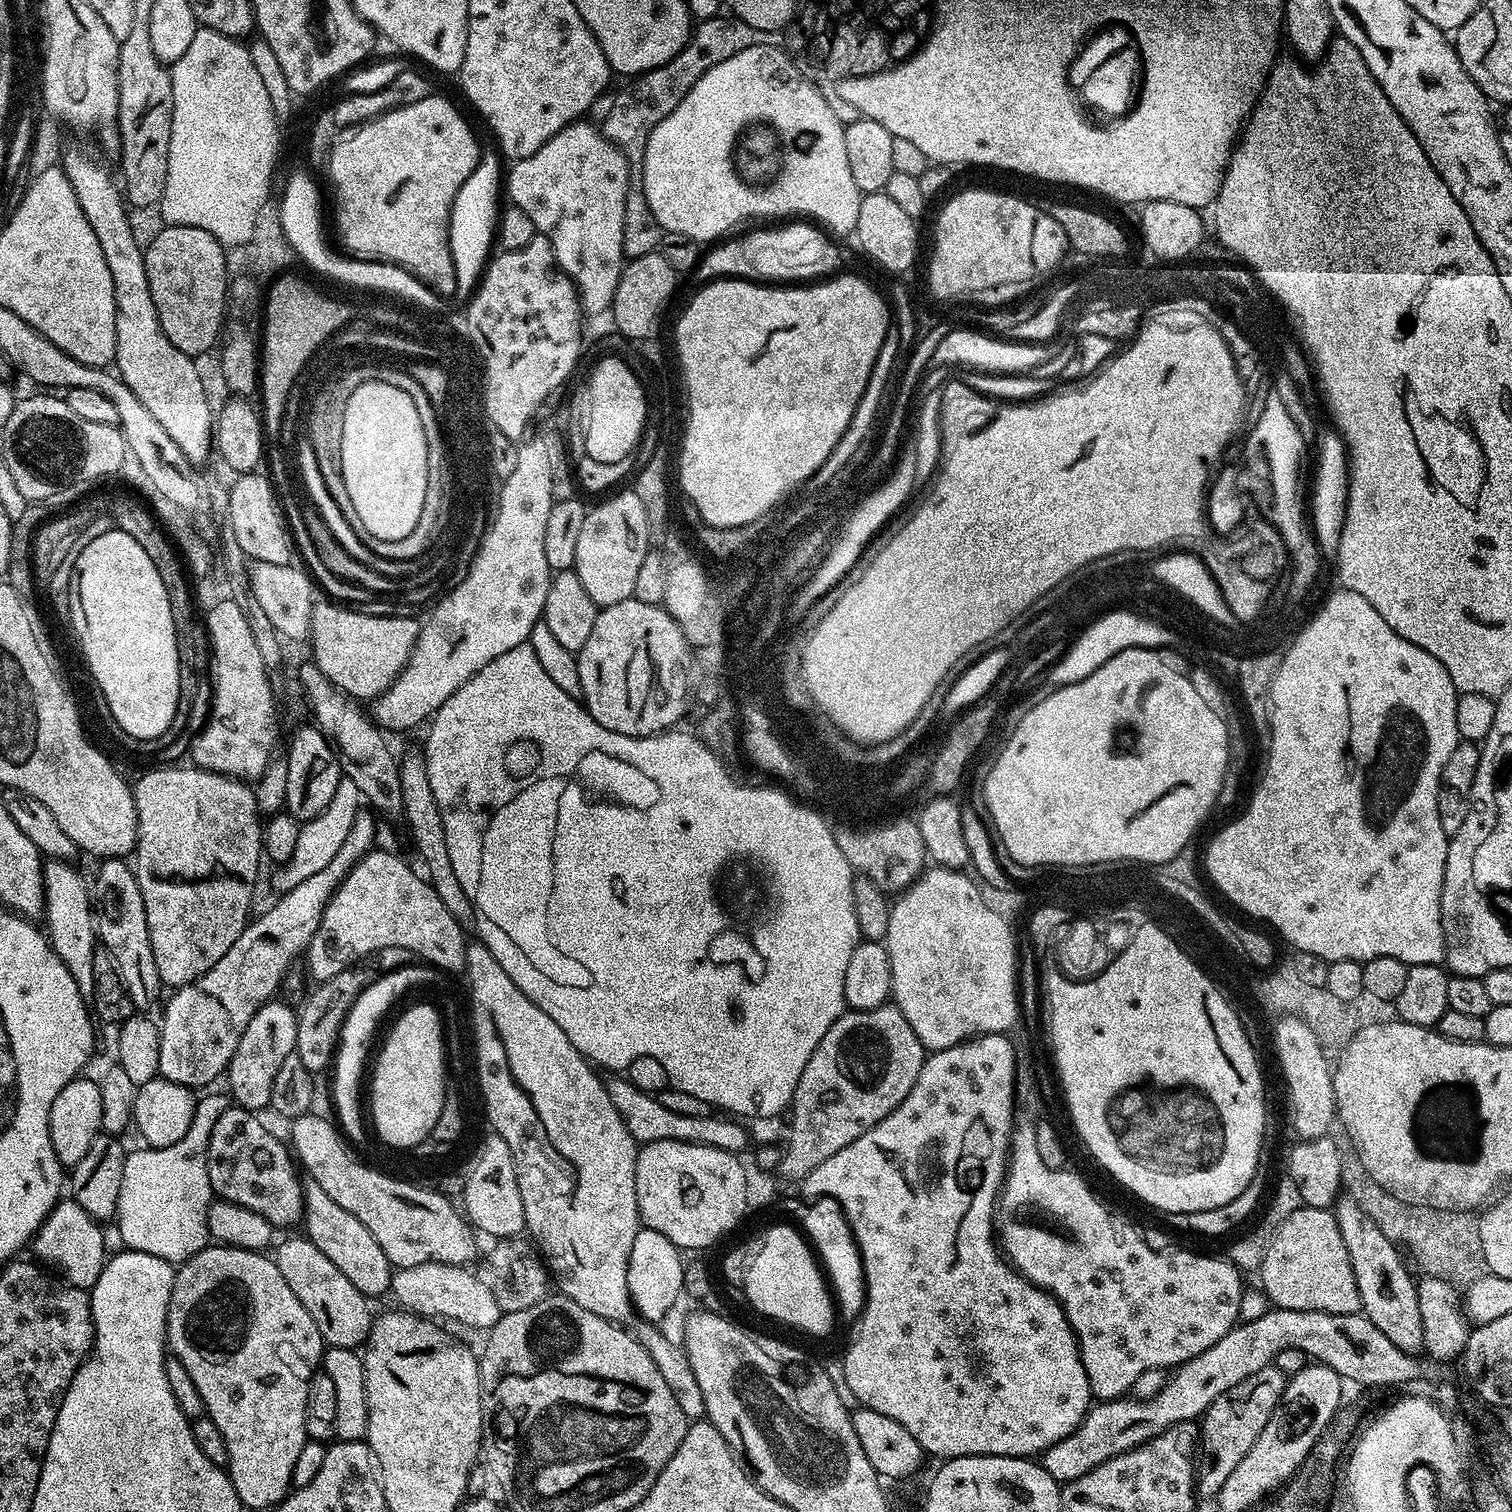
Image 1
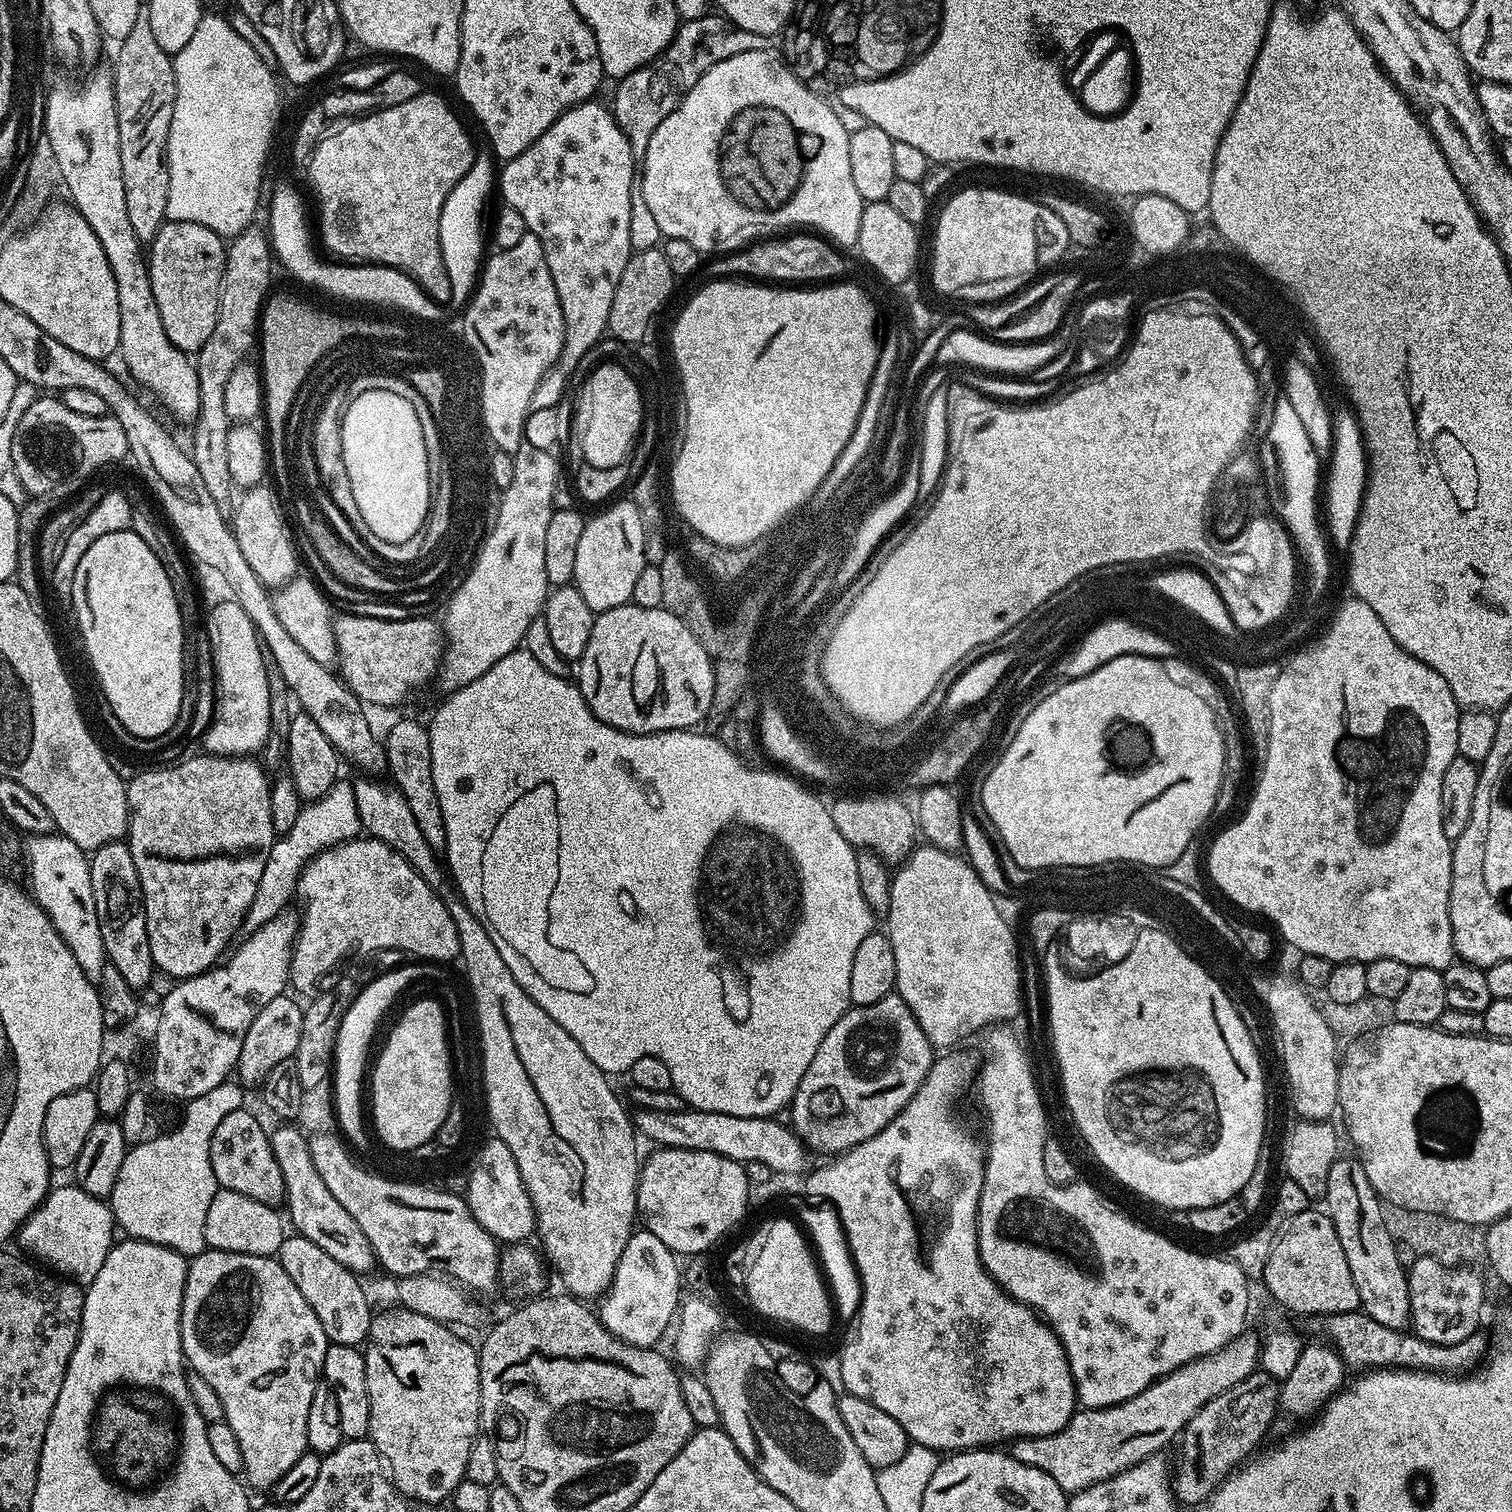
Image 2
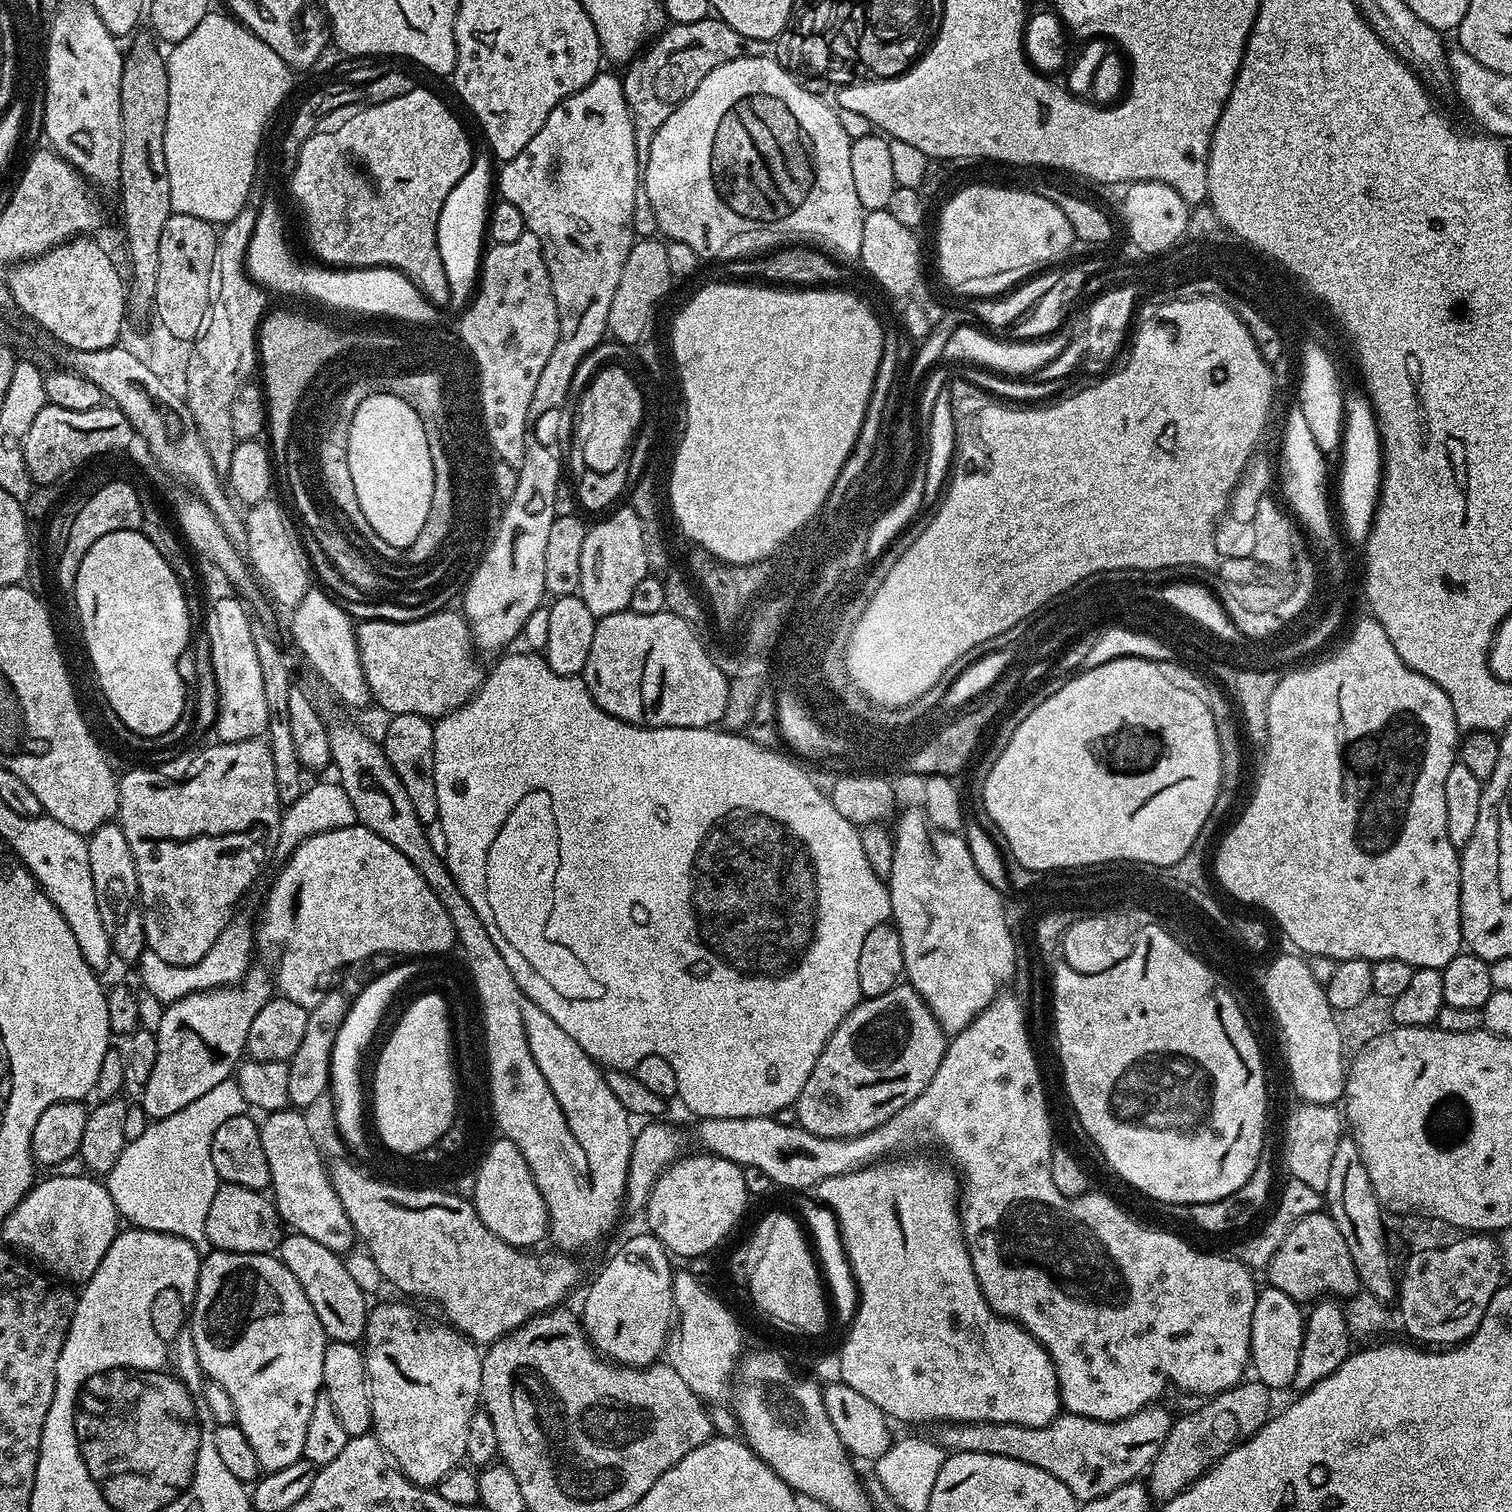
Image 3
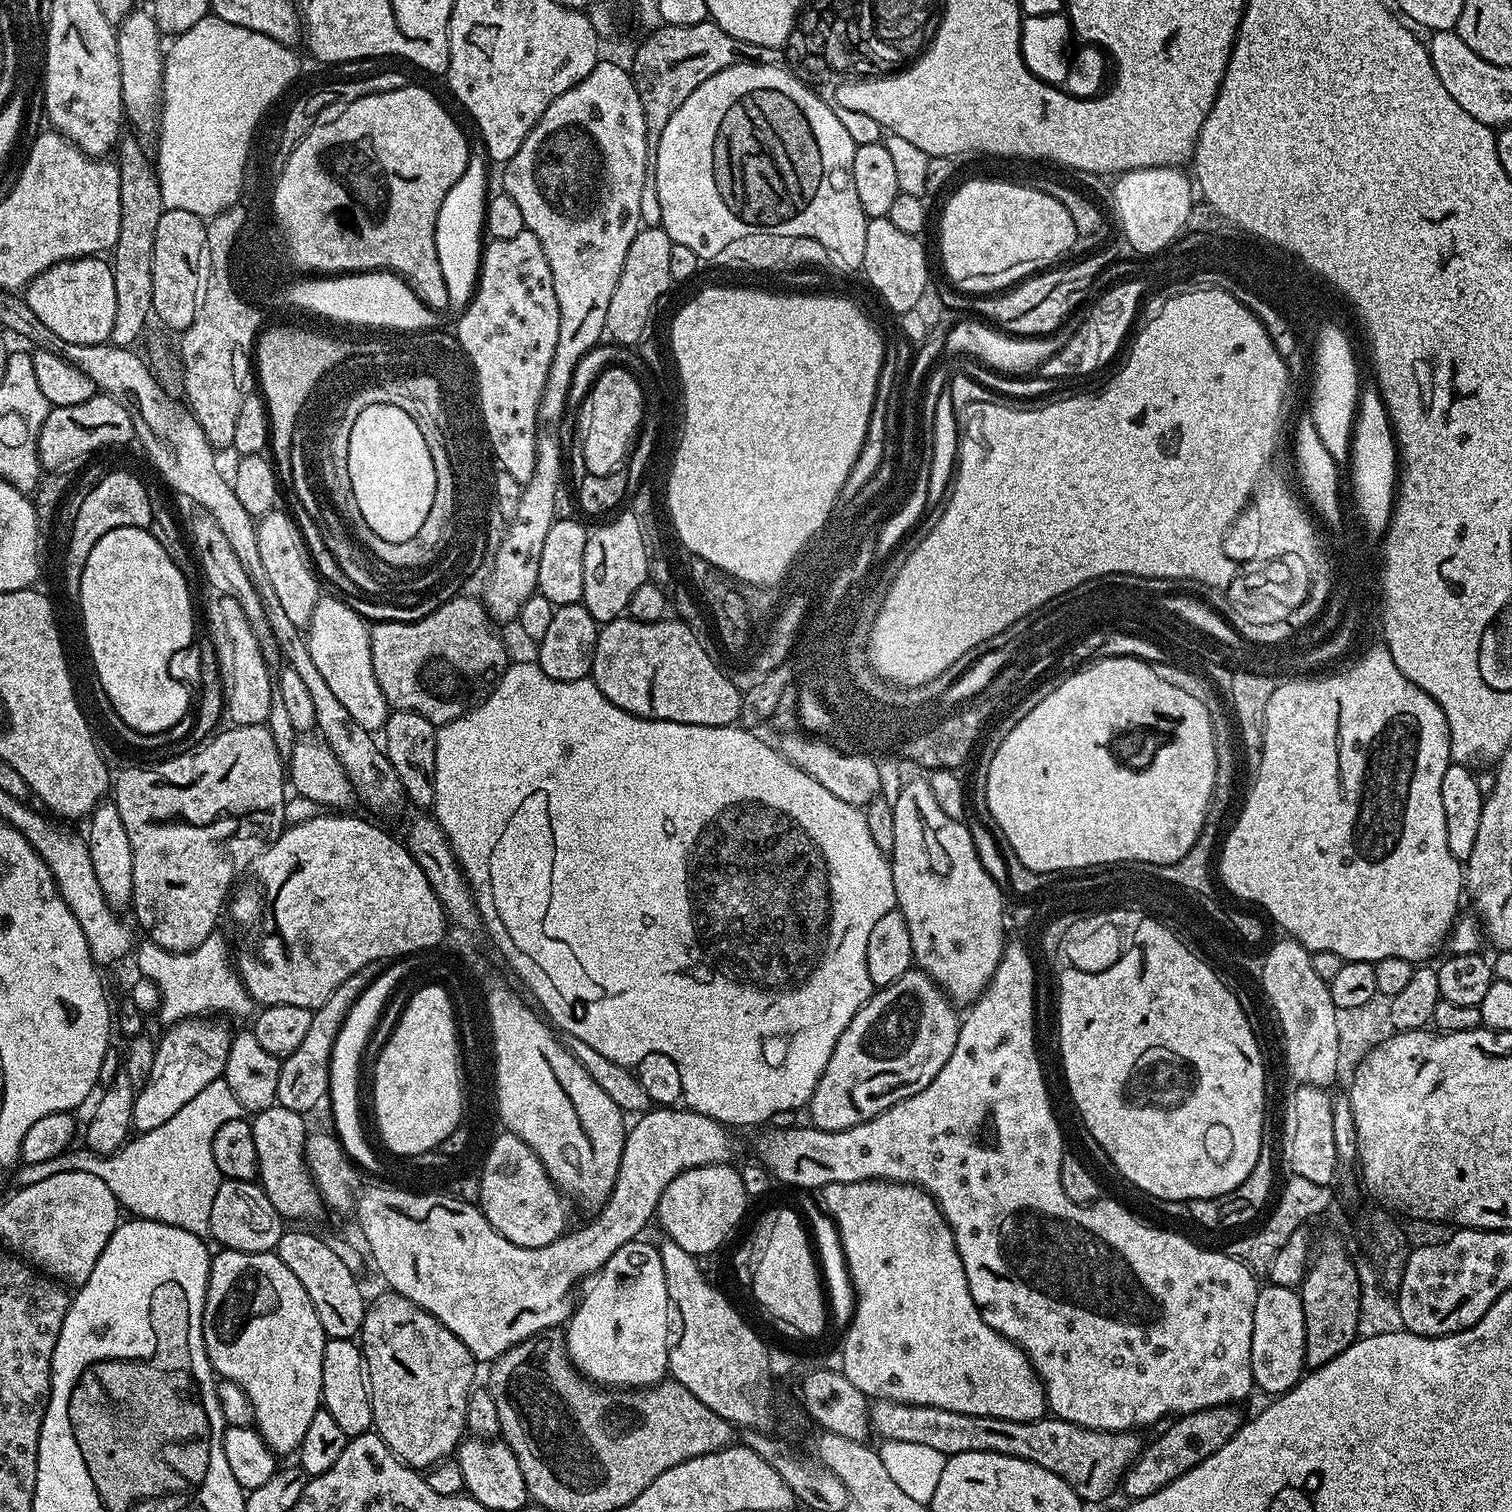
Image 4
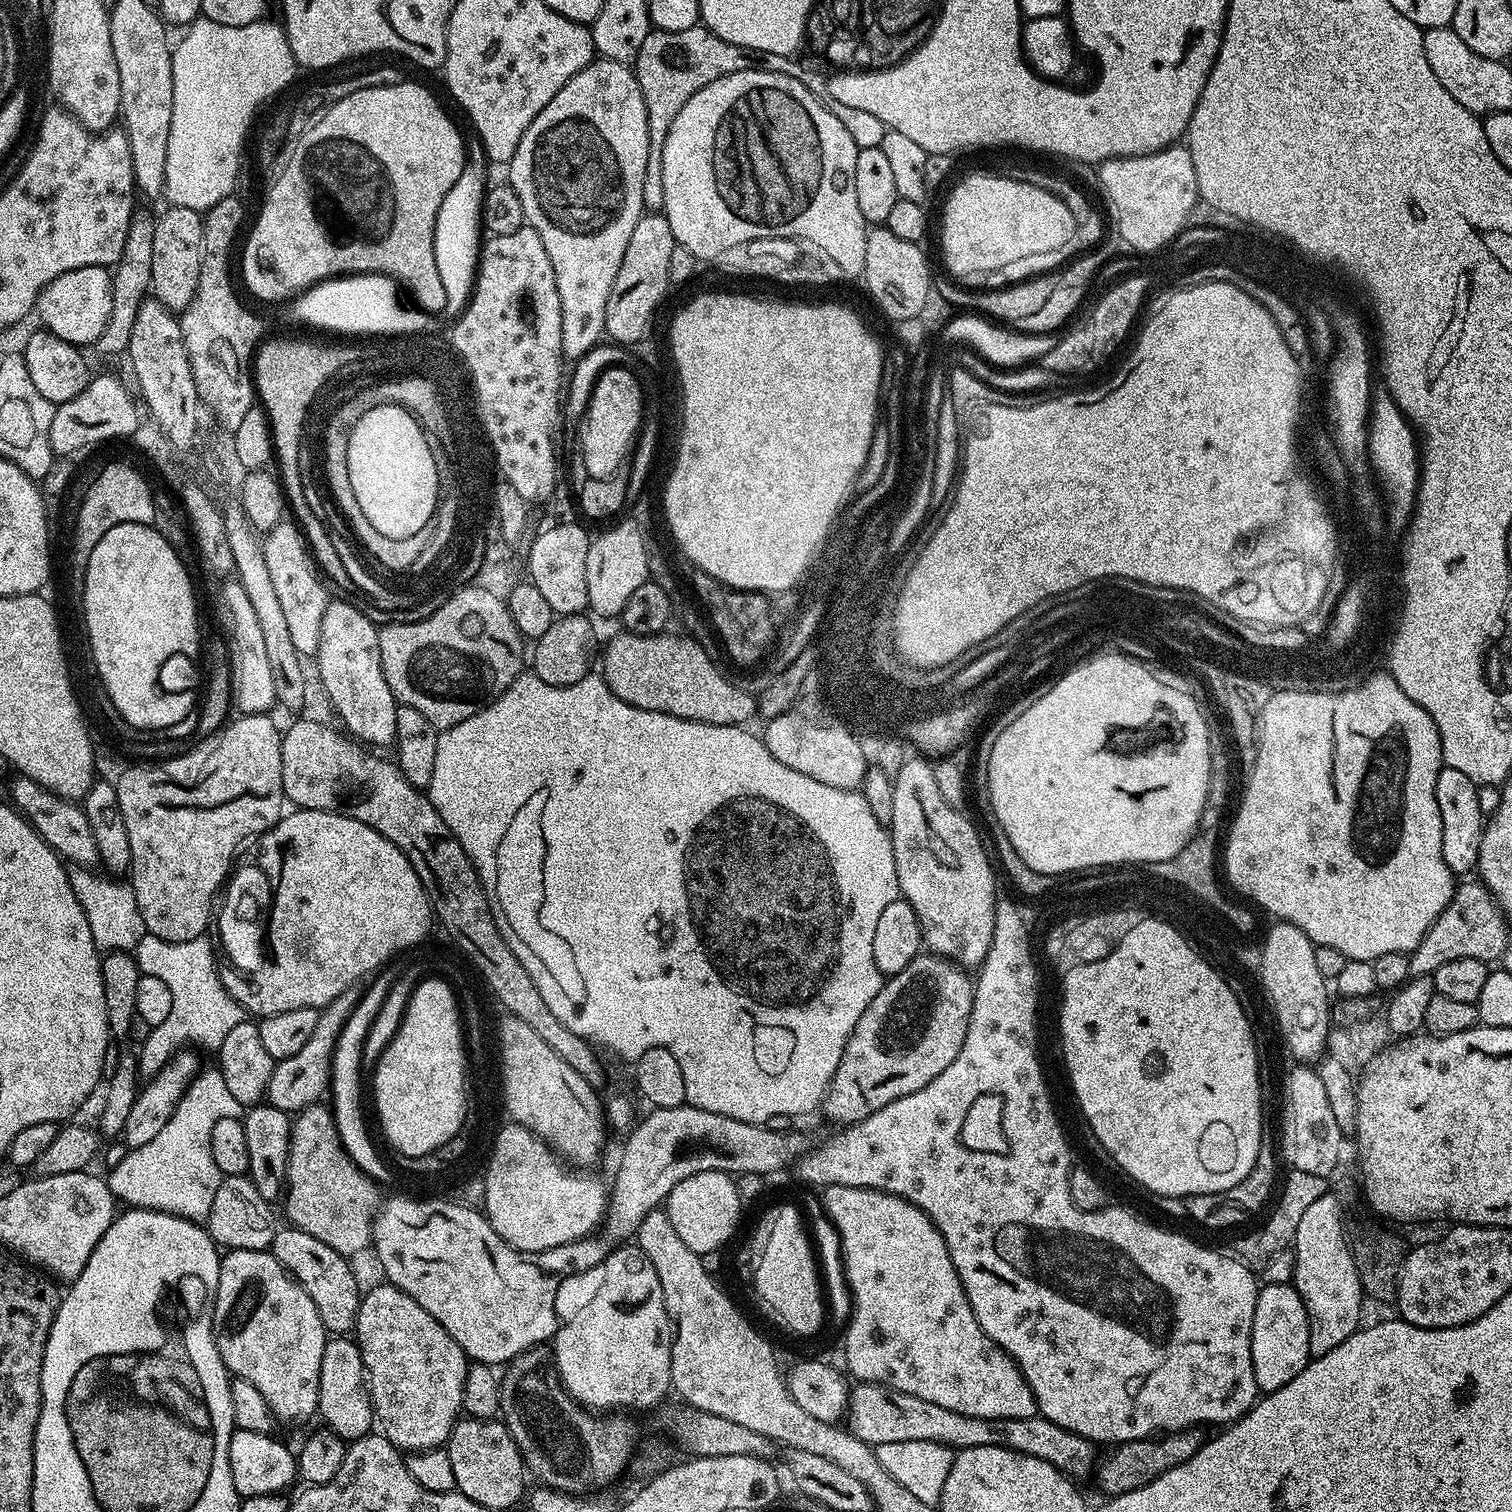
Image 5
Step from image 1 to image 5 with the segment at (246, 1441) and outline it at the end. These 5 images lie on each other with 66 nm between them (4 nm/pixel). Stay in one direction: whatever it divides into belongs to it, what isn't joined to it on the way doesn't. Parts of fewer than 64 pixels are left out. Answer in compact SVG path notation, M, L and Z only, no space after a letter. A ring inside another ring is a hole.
M231 1249L220 1258L218 1290L212 1311L212 1333L222 1362L233 1377L251 1382L272 1408L273 1417L284 1420L308 1420L317 1415L318 1382L322 1370L322 1350L326 1329L318 1318L318 1306L310 1302L310 1294L287 1270L271 1251L258 1249Z

